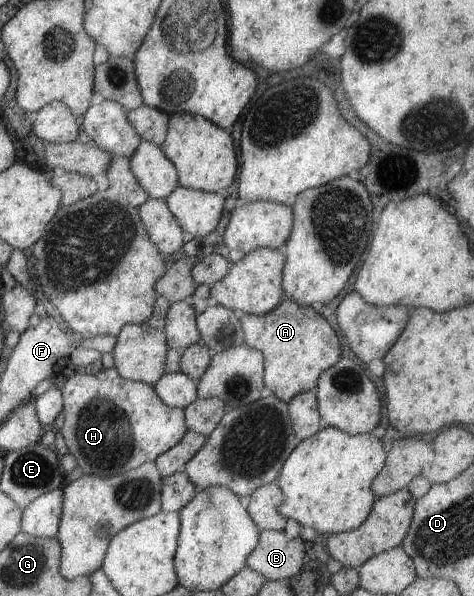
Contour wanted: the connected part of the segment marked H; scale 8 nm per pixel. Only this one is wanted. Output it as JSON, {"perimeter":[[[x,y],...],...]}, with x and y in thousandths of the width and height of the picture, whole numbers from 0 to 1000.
{"perimeter":[[[236,614],[211,619],[203,628],[167,628],[156,619],[137,626],[135,644],[127,651],[135,695],[131,716],[122,725],[133,732],[143,762],[181,797],[211,802],[238,800],[293,784],[308,773],[323,773],[335,762],[371,745],[395,723],[386,686],[350,681],[325,658],[321,646],[300,639],[257,634]]]}

